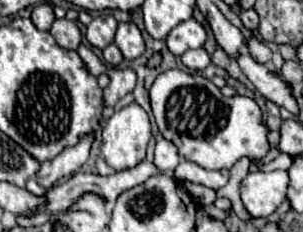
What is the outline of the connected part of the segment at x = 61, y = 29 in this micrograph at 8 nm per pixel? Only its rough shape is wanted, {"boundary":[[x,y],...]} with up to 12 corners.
{"boundary":[[57,19],[49,33],[63,49],[81,45],[81,31],[69,19]]}

